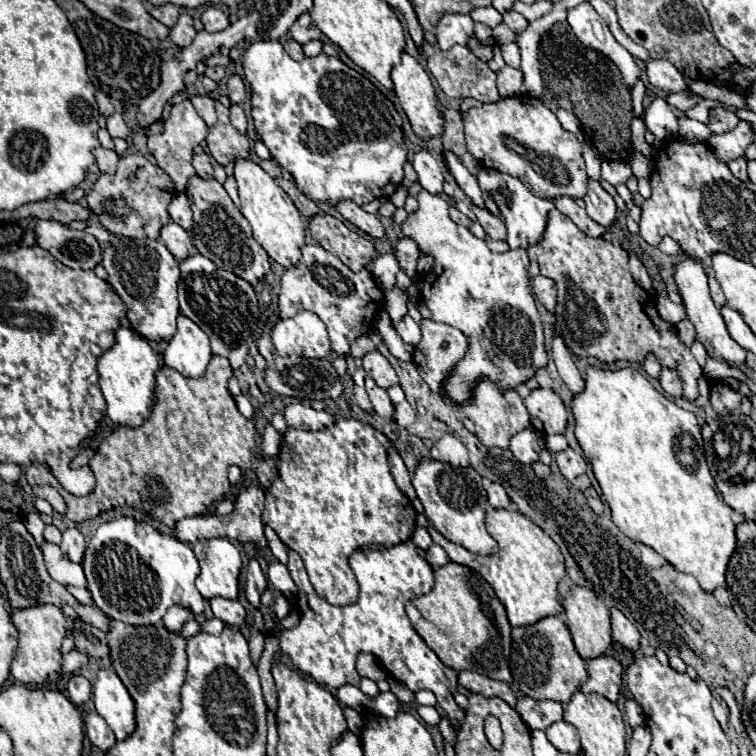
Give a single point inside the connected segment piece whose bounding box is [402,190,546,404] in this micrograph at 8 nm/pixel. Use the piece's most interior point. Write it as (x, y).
(487, 296)

